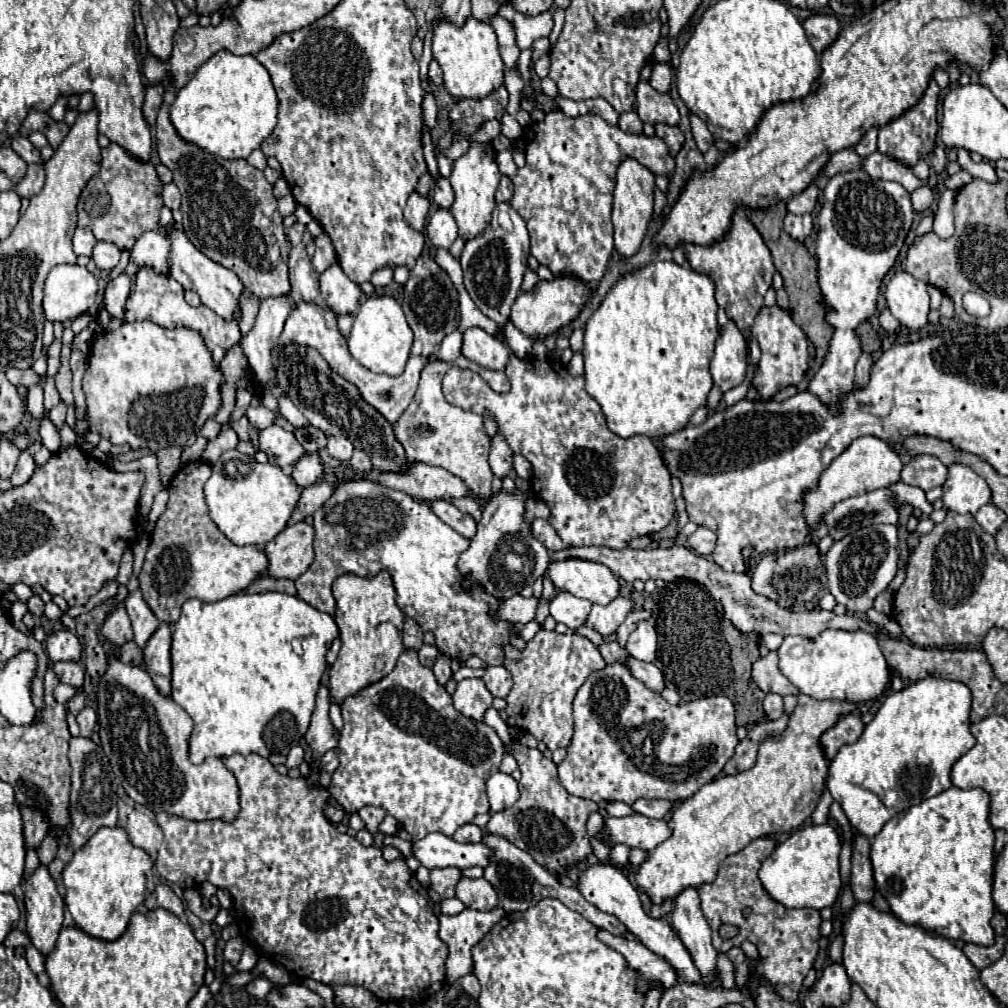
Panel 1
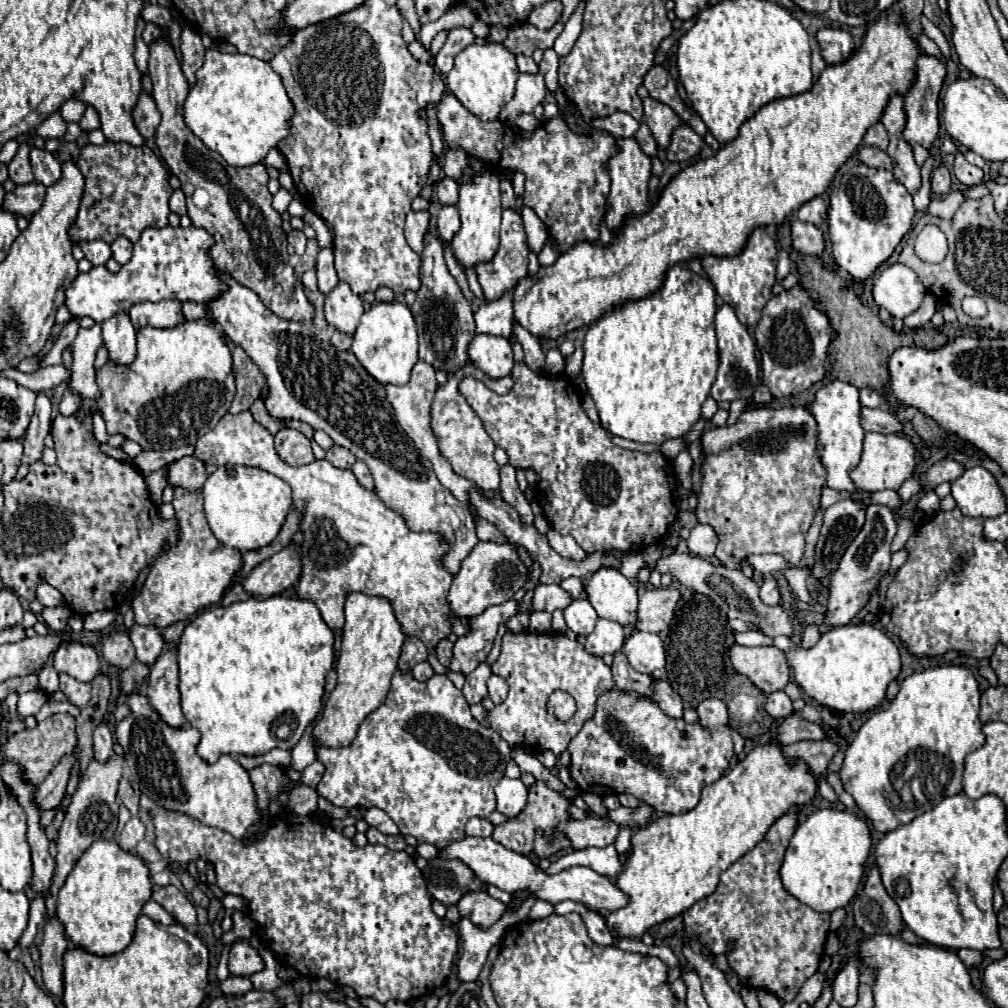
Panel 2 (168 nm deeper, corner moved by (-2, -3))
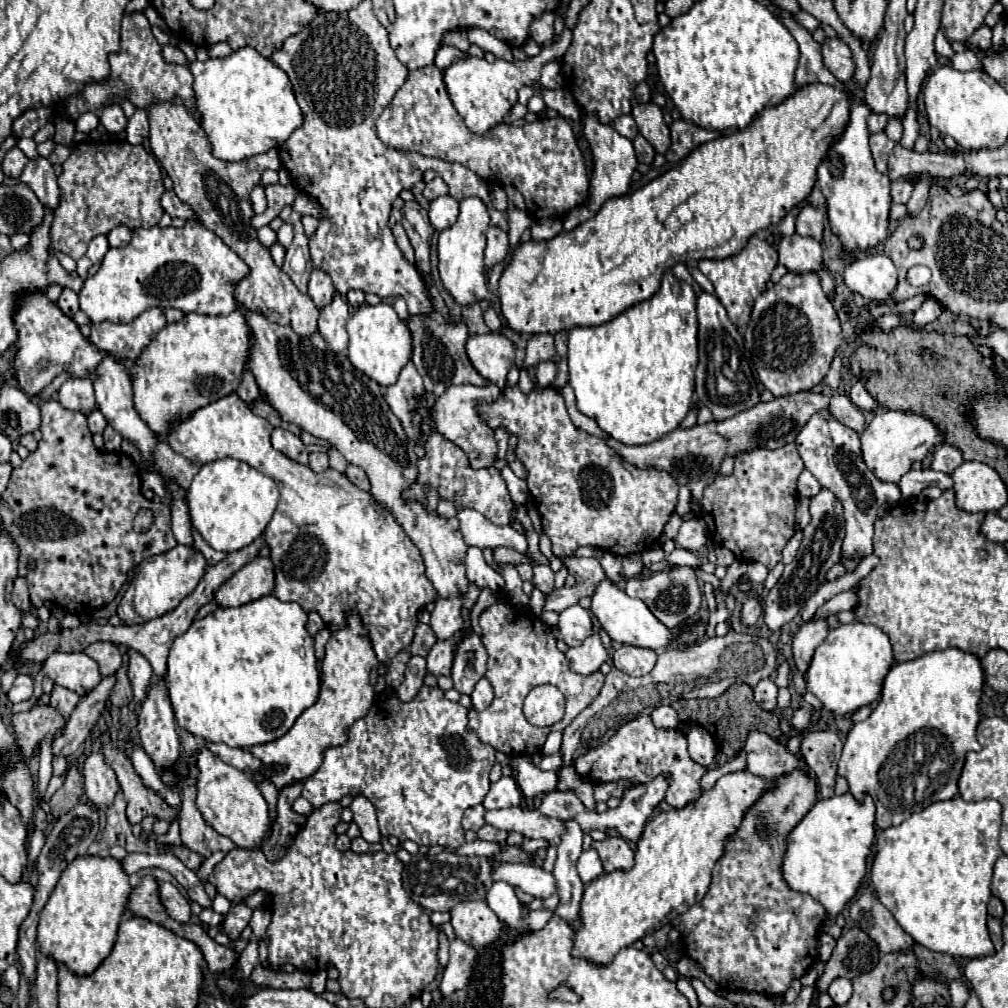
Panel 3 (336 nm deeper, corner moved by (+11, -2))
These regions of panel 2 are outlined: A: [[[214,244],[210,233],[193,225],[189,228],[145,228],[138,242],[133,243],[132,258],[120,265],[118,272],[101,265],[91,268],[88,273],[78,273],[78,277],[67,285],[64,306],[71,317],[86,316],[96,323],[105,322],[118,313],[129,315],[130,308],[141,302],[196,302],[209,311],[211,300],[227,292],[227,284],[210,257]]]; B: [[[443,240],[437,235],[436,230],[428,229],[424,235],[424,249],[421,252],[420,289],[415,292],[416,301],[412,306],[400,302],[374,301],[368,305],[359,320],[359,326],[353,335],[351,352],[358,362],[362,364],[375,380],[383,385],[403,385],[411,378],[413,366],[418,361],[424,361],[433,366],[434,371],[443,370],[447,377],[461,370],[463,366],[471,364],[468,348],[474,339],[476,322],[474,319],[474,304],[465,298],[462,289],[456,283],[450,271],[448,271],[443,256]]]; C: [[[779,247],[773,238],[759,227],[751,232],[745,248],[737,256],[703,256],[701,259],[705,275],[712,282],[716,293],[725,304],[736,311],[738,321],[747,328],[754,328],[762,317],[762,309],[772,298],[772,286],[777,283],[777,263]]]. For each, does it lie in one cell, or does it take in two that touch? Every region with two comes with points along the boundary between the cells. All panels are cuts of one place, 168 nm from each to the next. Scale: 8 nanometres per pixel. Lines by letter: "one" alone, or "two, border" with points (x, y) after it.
A: one
B: two, border (409, 306), (416, 326), (417, 357), (419, 360)
C: one

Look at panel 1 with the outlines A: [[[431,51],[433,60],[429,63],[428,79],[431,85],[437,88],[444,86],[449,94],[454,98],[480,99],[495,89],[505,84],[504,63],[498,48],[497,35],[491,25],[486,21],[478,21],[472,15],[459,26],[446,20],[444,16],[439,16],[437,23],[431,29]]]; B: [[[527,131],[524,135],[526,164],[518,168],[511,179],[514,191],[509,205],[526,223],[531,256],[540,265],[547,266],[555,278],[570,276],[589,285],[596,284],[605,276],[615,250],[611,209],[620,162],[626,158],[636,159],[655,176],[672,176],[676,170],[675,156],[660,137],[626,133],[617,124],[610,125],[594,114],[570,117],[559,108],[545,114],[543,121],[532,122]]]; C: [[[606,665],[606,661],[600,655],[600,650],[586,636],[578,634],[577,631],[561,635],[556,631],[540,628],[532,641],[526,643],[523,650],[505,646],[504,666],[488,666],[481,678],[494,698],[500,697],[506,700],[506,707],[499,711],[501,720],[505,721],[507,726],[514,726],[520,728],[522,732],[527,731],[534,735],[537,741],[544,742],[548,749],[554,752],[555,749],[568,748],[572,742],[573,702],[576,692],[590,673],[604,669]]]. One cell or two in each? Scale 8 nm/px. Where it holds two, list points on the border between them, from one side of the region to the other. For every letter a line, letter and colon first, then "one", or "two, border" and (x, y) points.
A: two, border (433, 60), (437, 62), (442, 71), (443, 84)
B: one
C: two, border (504, 666), (511, 675), (512, 680), (511, 689), (505, 698)

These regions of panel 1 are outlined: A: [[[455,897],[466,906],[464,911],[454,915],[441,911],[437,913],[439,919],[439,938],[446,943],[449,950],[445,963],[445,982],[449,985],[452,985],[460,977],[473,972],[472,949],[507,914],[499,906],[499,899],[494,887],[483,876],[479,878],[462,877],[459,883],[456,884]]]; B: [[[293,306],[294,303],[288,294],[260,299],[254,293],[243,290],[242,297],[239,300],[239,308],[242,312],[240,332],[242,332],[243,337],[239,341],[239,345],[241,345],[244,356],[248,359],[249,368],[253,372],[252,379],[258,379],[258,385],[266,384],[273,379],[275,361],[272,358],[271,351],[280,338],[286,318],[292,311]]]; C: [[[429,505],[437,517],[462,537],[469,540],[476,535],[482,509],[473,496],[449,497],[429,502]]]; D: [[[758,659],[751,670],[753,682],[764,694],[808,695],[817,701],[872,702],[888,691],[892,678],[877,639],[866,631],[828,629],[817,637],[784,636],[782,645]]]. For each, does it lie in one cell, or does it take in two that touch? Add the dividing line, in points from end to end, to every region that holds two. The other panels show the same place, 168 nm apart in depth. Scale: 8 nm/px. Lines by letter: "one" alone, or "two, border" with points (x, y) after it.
A: two, border (498, 906), (488, 910), (466, 908)
B: two, border (261, 299), (253, 325), (243, 336)
C: two, border (444, 500), (467, 512), (477, 521)
D: two, border (778, 653), (779, 670), (800, 693)

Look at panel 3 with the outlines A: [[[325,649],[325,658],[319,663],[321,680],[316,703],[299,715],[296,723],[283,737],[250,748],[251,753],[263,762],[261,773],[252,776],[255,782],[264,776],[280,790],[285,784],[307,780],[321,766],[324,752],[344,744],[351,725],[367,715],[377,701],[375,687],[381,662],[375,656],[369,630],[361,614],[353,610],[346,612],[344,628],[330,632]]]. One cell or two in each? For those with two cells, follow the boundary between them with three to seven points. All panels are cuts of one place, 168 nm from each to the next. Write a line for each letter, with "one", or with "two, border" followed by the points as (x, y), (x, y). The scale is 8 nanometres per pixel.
A: one

